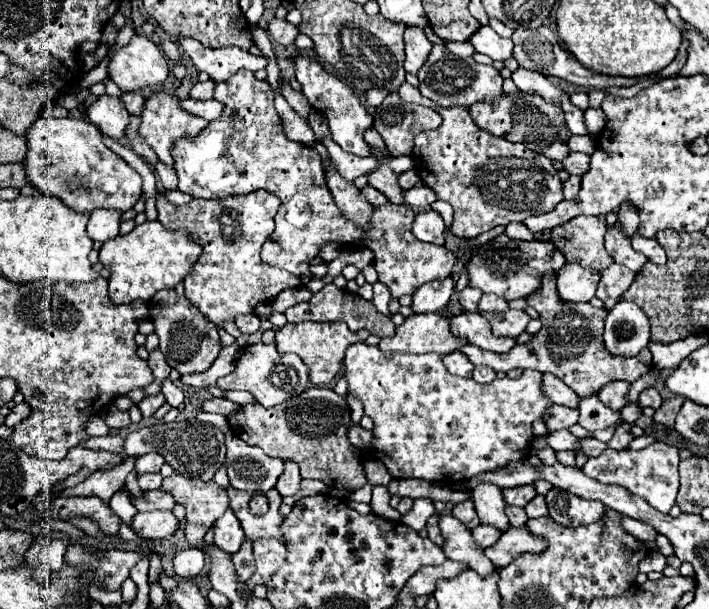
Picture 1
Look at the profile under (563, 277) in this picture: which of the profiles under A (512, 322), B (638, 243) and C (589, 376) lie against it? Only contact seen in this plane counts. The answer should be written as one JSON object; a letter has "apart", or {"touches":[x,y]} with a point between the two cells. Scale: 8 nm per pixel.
{"A":"apart","B":"apart","C":{"touches":[562,299]}}

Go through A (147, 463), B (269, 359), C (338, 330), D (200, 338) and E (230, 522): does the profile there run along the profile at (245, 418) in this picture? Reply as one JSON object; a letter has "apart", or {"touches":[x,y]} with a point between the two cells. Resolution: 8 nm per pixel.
{"A":"apart","B":{"touches":[284,401]},"C":{"touches":[319,386]},"D":"apart","E":"apart"}

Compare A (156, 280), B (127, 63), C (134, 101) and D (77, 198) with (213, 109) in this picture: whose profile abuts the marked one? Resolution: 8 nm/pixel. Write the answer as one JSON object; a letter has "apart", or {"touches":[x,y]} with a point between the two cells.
{"A":"apart","B":"apart","C":"apart","D":"apart"}

